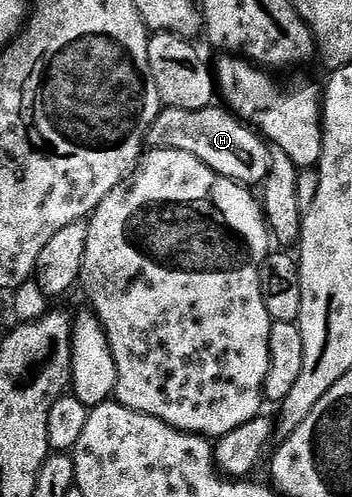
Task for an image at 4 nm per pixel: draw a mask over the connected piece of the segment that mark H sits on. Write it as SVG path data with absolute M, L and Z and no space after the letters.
M219 106L202 110L164 108L156 115L146 140L153 149L173 148L179 152L194 154L194 158L210 166L210 170L236 181L237 184L260 186L270 170L272 152L245 121L244 124L238 117L231 116L226 109Z

